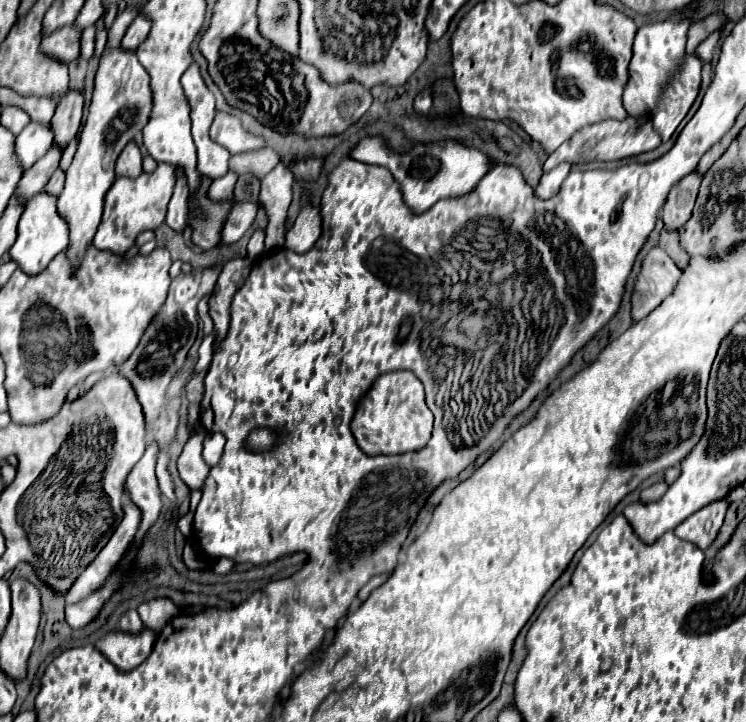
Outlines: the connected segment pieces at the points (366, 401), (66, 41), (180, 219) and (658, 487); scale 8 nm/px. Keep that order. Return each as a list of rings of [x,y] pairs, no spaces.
[[[409,370],[387,372],[363,394],[351,420],[351,432],[359,448],[369,456],[403,454],[423,448],[429,442],[433,428],[433,414],[425,404],[423,384]]]
[[[67,24],[43,38],[41,46],[47,54],[59,58],[61,62],[73,62],[79,58],[81,50],[81,30],[75,24]]]
[[[177,170],[177,184],[173,198],[169,202],[169,212],[167,212],[167,226],[171,226],[175,232],[183,234],[189,228],[189,206],[187,206],[187,180],[183,170]]]
[[[665,482],[653,484],[653,486],[649,486],[649,488],[645,488],[645,490],[641,492],[641,502],[655,502],[655,500],[659,500],[665,492],[667,492],[667,484],[665,484]]]

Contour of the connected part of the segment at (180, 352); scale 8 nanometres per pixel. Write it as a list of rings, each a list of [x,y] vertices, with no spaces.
[[[221,266],[211,268],[207,274],[203,274],[203,270],[197,270],[195,274],[191,274],[191,272],[179,274],[171,282],[167,302],[163,304],[159,314],[151,320],[151,324],[147,326],[139,346],[129,356],[129,360],[119,368],[119,374],[123,374],[131,382],[135,394],[137,394],[137,400],[145,414],[147,432],[151,432],[151,440],[157,442],[157,446],[159,446],[157,478],[161,484],[171,484],[171,480],[173,480],[171,472],[167,470],[167,466],[169,466],[167,448],[175,438],[175,430],[177,430],[177,422],[179,422],[179,408],[175,408],[175,404],[171,404],[165,398],[165,390],[167,390],[169,382],[173,380],[173,376],[183,368],[183,364],[187,360],[187,352],[193,346],[197,332],[199,332],[197,304],[205,294],[213,292],[219,272],[221,272]]]

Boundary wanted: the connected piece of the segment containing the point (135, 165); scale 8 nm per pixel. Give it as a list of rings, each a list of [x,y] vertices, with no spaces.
[[[135,142],[127,144],[123,152],[119,154],[119,160],[115,164],[115,176],[125,176],[125,178],[135,178],[141,174],[141,152]]]

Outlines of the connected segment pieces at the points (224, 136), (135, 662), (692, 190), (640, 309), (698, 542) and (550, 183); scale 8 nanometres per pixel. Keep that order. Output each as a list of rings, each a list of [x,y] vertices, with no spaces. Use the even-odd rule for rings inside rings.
[[[227,112],[215,114],[215,120],[211,124],[211,140],[221,144],[223,148],[227,148],[231,154],[261,150],[267,146],[263,138],[253,136],[247,130],[243,130],[241,120]]]
[[[145,628],[141,634],[125,634],[125,632],[111,632],[97,642],[97,650],[101,650],[111,664],[119,670],[133,670],[139,666],[153,650],[155,632]]]
[[[695,170],[693,174],[687,174],[679,184],[675,184],[675,188],[671,188],[661,210],[661,220],[665,222],[665,228],[677,230],[689,220],[701,180],[703,176]]]
[[[655,246],[647,252],[641,264],[641,272],[635,280],[635,298],[631,300],[631,318],[637,322],[645,318],[653,308],[657,308],[679,282],[681,270],[667,256],[661,246]],[[639,294],[645,294],[647,300],[639,302]]]
[[[717,500],[717,502],[701,508],[693,516],[689,516],[689,520],[685,520],[683,524],[679,524],[675,528],[675,536],[681,540],[687,540],[687,542],[693,542],[701,550],[707,550],[713,544],[713,540],[717,538],[725,512],[727,512],[727,502]]]
[[[563,162],[563,164],[555,166],[551,172],[543,174],[541,180],[539,180],[539,184],[535,186],[535,194],[539,198],[551,198],[551,196],[555,196],[559,192],[559,188],[561,188],[561,182],[569,174],[569,168],[571,168],[571,164]]]

